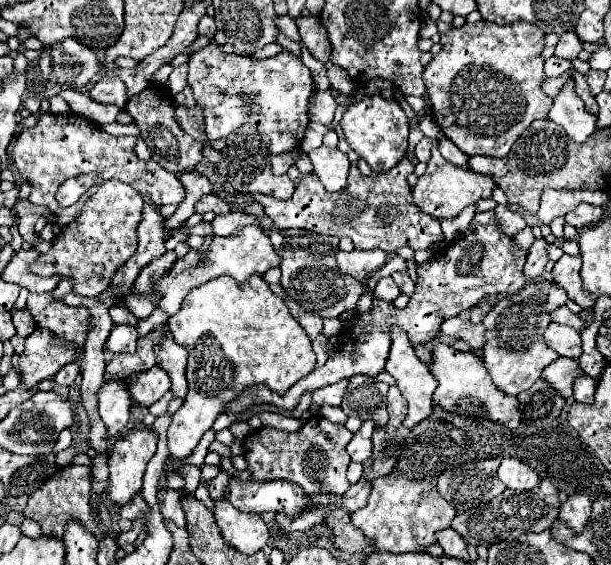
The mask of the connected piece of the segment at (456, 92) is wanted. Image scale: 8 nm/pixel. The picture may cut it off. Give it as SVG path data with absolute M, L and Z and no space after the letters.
M477 22L465 24L461 28L453 28L447 34L441 34L443 50L433 56L433 60L425 66L423 82L427 88L427 96L433 102L433 118L437 120L443 134L467 156L493 156L505 158L513 146L513 142L521 136L525 128L537 118L547 118L551 108L551 98L543 94L541 82L545 78L543 72L543 40L545 34L535 24L513 22L507 26L497 26L493 22Z

